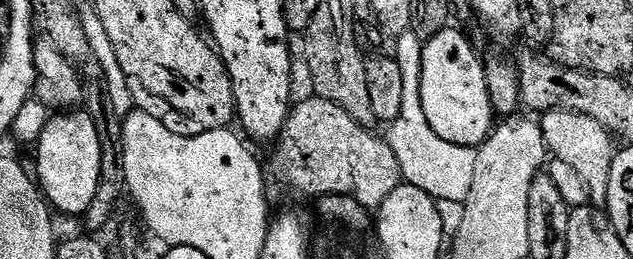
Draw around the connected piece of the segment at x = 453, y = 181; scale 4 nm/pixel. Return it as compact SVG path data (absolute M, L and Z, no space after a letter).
M410 33L398 35L395 43L394 58L401 64L401 80L405 80L401 96L401 116L386 127L385 137L389 148L393 148L393 156L397 156L397 164L401 164L403 182L408 186L421 188L430 198L440 203L467 201L473 188L473 171L477 169L477 149L473 146L449 144L449 140L441 140L433 128L429 128L429 120L425 120L425 108L421 108L421 68L420 55L411 54Z

